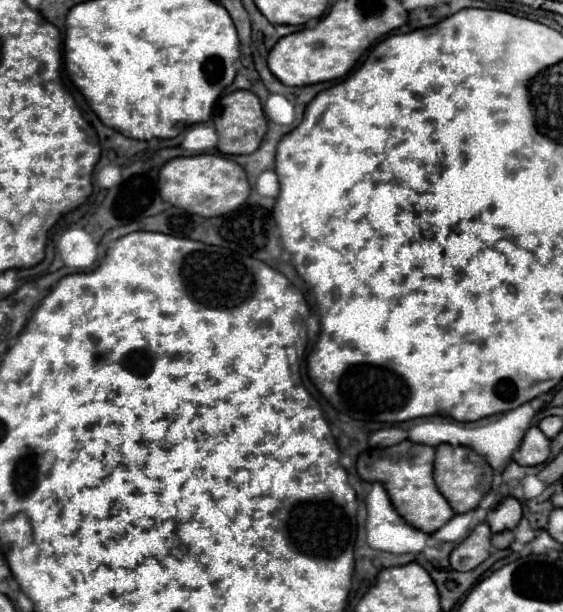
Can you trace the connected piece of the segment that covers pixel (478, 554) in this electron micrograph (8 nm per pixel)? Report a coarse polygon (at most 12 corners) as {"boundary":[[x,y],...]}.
{"boundary":[[478,524],[452,554],[454,570],[474,570],[490,556],[490,526]]}

